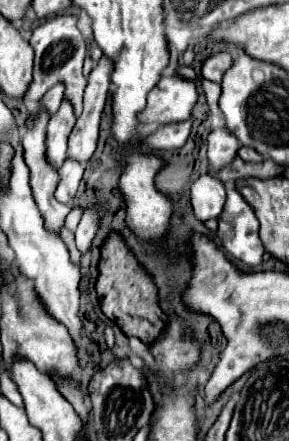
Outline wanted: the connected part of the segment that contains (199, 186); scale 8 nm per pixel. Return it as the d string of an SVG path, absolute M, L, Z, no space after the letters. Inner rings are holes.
M204 174L192 184L190 198L192 198L192 208L198 220L218 218L226 202L226 188L218 178Z

